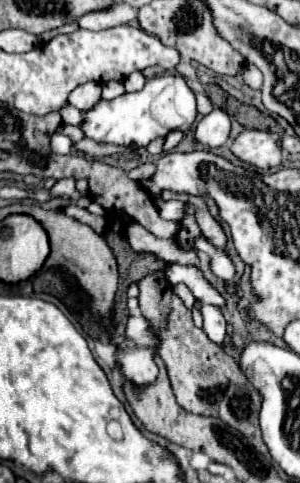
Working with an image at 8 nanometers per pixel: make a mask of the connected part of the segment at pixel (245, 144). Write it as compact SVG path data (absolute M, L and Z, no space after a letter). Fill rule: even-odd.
M243 130L231 144L231 152L239 160L261 170L277 168L283 162L279 144L269 132L263 130Z

